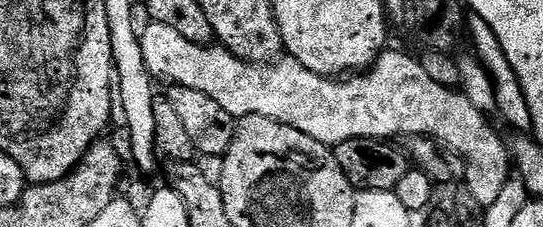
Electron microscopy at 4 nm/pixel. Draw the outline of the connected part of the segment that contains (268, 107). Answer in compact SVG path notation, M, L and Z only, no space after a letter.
M150 21L149 27L143 30L141 34L141 47L143 48L143 60L147 60L147 68L153 73L154 79L161 80L166 78L166 83L176 84L178 86L186 86L195 92L203 92L207 96L211 96L211 100L215 100L223 108L227 108L227 112L231 112L234 118L242 118L243 116L267 116L271 120L279 120L283 124L287 124L291 128L299 128L299 132L307 132L307 136L311 136L315 140L322 142L324 146L336 148L339 144L343 144L343 140L355 140L356 138L379 138L382 140L397 140L402 136L424 136L426 138L435 138L439 142L450 146L452 150L456 150L459 156L463 156L465 161L465 181L464 185L469 186L472 195L479 200L479 204L485 208L495 203L499 199L499 194L503 190L503 186L507 184L511 177L509 170L509 150L505 147L505 142L501 139L501 134L497 130L493 130L490 119L475 105L471 104L467 96L460 89L452 90L446 86L435 84L435 80L431 80L431 76L427 76L427 72L423 72L420 61L416 57L412 58L409 54L404 54L401 50L386 49L381 57L377 59L375 65L368 72L362 73L360 76L349 76L344 80L334 80L332 77L324 74L316 74L307 68L303 68L303 64L299 64L296 60L286 57L284 60L274 61L272 64L254 64L245 62L242 58L236 58L230 50L222 48L220 45L213 44L208 48L199 44L191 44L191 40L187 40L187 36L179 36L179 32L175 32L175 28L171 28L162 22Z

